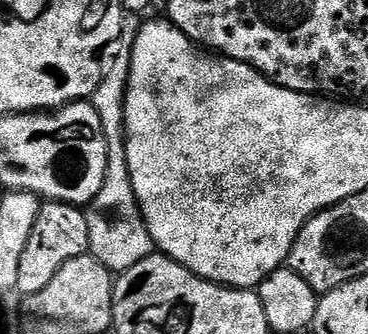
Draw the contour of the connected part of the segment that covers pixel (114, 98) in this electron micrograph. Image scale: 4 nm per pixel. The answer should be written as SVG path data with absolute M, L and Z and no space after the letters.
M126 24L121 36L115 38L105 49L103 57L107 64L101 74L99 87L95 87L91 98L91 104L103 123L103 135L107 139L107 175L103 179L103 187L99 187L99 195L95 195L85 215L89 224L89 253L114 275L126 273L128 269L135 267L135 263L147 259L155 251L151 231L147 231L147 223L135 199L135 187L131 187L131 171L127 171L125 96L137 30L136 24Z

